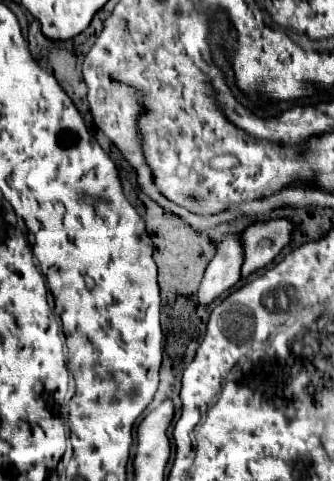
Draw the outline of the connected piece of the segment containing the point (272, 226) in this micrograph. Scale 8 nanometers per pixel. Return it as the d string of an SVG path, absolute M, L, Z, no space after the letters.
M268 219L250 225L242 235L246 261L242 265L242 277L266 267L272 259L292 241L294 225L288 219Z

